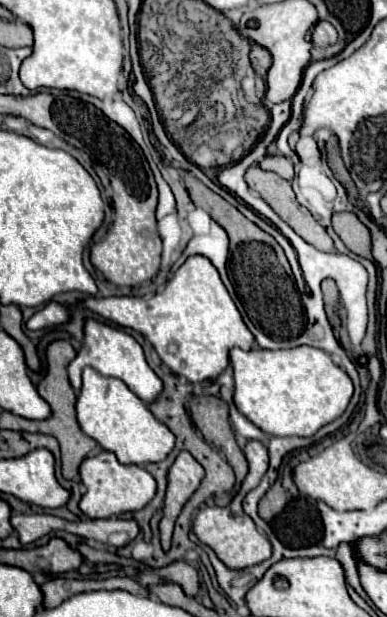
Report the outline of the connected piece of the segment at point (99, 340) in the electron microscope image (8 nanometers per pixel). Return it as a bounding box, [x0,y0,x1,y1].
[68,319,162,403]

